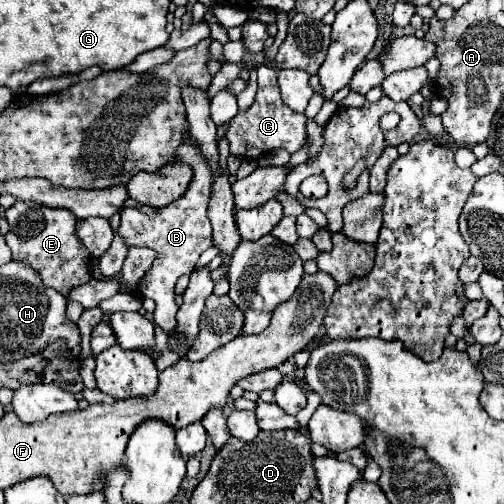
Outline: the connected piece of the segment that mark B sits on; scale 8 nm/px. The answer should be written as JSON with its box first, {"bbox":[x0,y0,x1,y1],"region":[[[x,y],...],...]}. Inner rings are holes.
{"bbox":[117,131,213,355],"region":[[[189,131],[183,133],[183,143],[175,151],[175,161],[187,163],[193,169],[193,179],[191,179],[187,191],[177,201],[157,209],[151,215],[141,213],[135,207],[123,207],[119,211],[121,225],[117,229],[117,235],[123,237],[127,247],[149,247],[157,253],[149,271],[141,277],[143,287],[139,287],[139,297],[149,297],[157,303],[157,307],[153,311],[155,323],[169,333],[169,349],[183,355],[187,351],[185,343],[171,339],[171,333],[175,331],[175,325],[177,325],[175,323],[175,313],[177,313],[175,283],[181,275],[191,273],[199,255],[213,245],[211,243],[211,221],[207,219],[207,207],[209,207],[209,201],[213,195],[213,189],[211,189],[213,171],[211,171],[207,159],[203,157],[203,153],[199,151],[199,145],[191,139]]]}

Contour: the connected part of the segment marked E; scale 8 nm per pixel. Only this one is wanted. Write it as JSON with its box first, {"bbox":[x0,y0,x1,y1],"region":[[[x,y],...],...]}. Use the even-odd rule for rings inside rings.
{"bbox":[5,201,91,295],"region":[[[17,201],[5,211],[5,219],[9,223],[9,233],[5,235],[5,241],[13,253],[13,259],[35,269],[47,287],[59,291],[61,295],[67,295],[71,287],[83,285],[91,279],[89,253],[75,235],[77,219],[75,215],[71,215],[71,211]]]}

